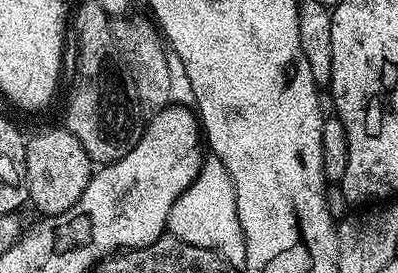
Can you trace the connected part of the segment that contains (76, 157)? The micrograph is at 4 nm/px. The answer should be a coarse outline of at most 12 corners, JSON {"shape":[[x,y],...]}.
{"shape":[[65,128],[26,144],[28,202],[63,214],[92,177],[88,152]]}

